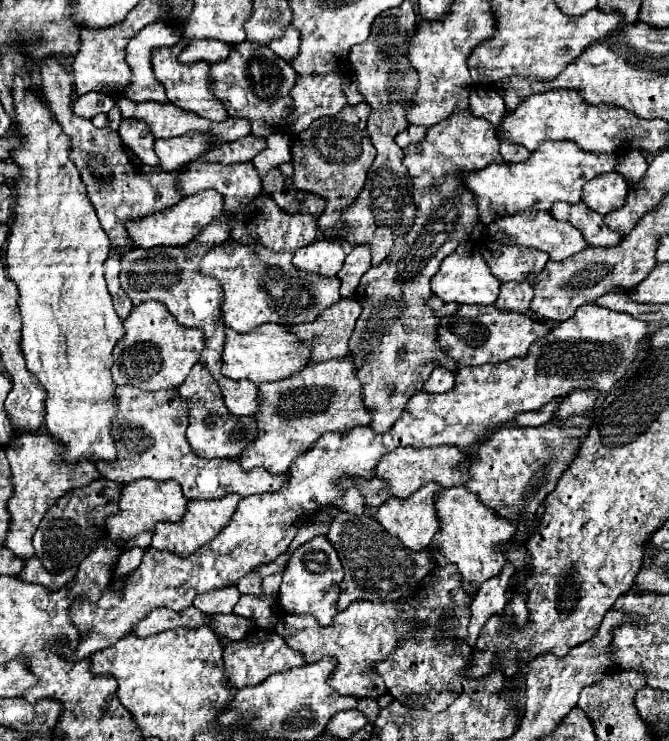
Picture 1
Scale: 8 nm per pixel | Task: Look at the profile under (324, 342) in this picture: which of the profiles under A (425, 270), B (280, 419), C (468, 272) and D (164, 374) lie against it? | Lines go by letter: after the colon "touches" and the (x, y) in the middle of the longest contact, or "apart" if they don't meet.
A: touches (355, 324)
B: touches (329, 359)
C: apart
D: apart

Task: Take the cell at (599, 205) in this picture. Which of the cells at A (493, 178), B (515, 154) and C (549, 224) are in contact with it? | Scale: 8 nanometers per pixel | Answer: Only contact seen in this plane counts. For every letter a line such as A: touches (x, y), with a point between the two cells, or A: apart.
A: touches (594, 178)
B: apart
C: apart

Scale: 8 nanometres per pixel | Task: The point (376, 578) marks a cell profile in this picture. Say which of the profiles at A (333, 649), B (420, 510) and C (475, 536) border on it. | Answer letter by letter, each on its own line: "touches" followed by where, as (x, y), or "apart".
A: touches (370, 601)
B: touches (394, 535)
C: touches (432, 556)

